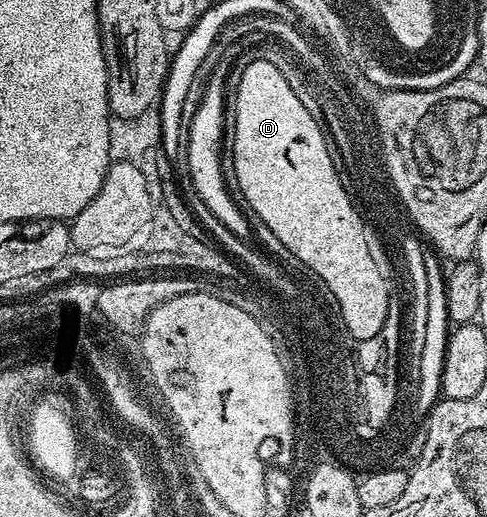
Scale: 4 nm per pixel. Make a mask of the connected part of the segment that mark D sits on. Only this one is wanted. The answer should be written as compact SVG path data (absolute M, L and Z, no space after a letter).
M265 59L244 68L236 84L236 92L232 97L232 148L240 191L244 199L252 203L256 215L260 215L261 224L276 231L276 239L288 247L295 262L303 261L314 272L315 278L327 281L328 289L340 301L340 311L348 331L357 342L375 336L384 327L385 309L380 304L384 300L384 286L379 272L374 270L370 241L364 239L363 225L358 218L352 217L352 211L348 211L345 204L348 189L343 184L343 174L338 174L340 169L323 126L300 103L287 79L284 79L281 68Z

